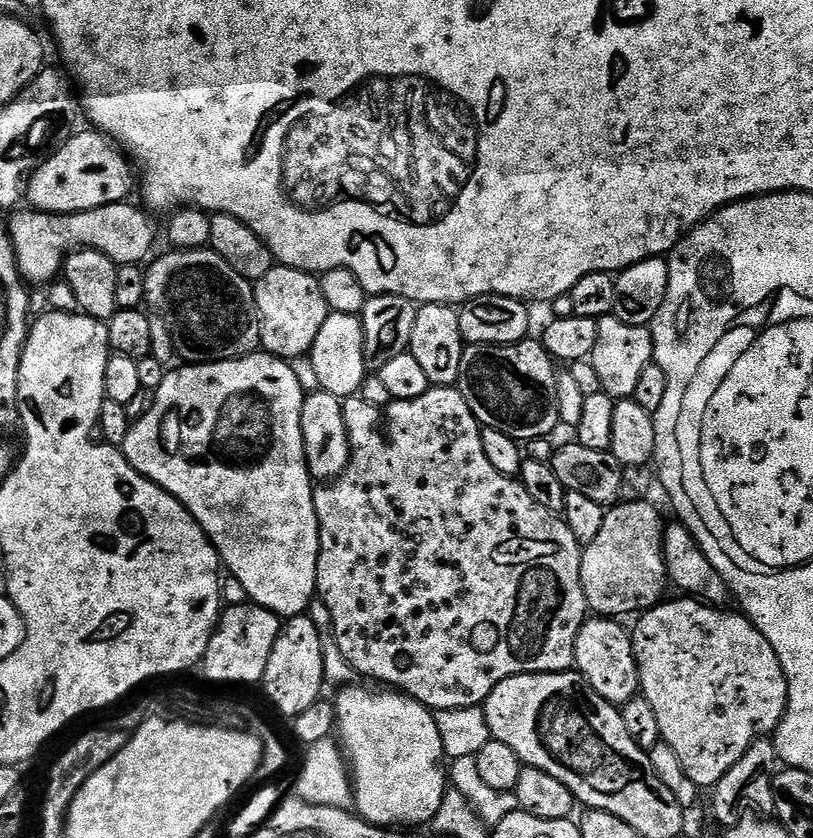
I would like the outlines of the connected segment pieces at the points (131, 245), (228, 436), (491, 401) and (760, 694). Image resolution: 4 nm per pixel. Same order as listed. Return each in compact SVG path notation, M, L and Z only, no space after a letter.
M121 202L65 216L35 210L13 211L12 220L7 221L8 237L12 239L21 277L29 285L48 284L55 276L61 275L64 261L77 250L101 252L118 266L147 261L148 251L156 240L156 228L152 225L153 217L143 207L140 208L135 208L132 202Z
M257 350L250 356L240 356L237 360L214 360L211 364L189 363L180 367L184 368L177 372L169 371L165 375L162 386L158 386L155 393L153 405L133 423L132 429L126 434L126 442L122 446L124 457L128 459L130 466L134 466L134 470L141 472L147 480L152 480L159 488L178 498L182 506L186 506L188 513L202 526L208 541L216 547L223 567L231 576L238 578L238 582L242 582L251 603L262 606L281 618L303 616L317 595L316 575L320 549L320 527L312 497L314 481L308 470L302 438L302 406L306 388L300 385L300 376L292 369L293 365L289 361L278 356L269 356L263 350Z
M525 338L517 344L469 344L465 347L460 363L458 387L466 406L476 416L484 428L502 430L517 442L537 440L543 436L551 437L552 431L560 424L558 398L556 397L557 365L539 339Z
M695 598L679 599L665 599L647 609L637 619L641 620L637 622L636 629L633 627L630 632L632 649L636 655L636 665L640 675L640 692L646 698L646 702L650 702L650 707L654 709L654 715L658 718L661 741L668 744L670 750L674 750L674 754L678 754L678 762L682 762L682 770L686 770L686 774L690 774L690 782L694 782L701 790L711 790L723 778L726 770L730 770L730 766L734 766L734 762L738 762L738 758L742 758L742 754L746 754L746 750L752 743L775 733L788 705L788 683L786 674L782 670L782 662L778 662L778 654L774 654L774 646L770 646L770 642L766 642L766 638L748 621L747 616L736 610L724 612L728 610L703 603Z

